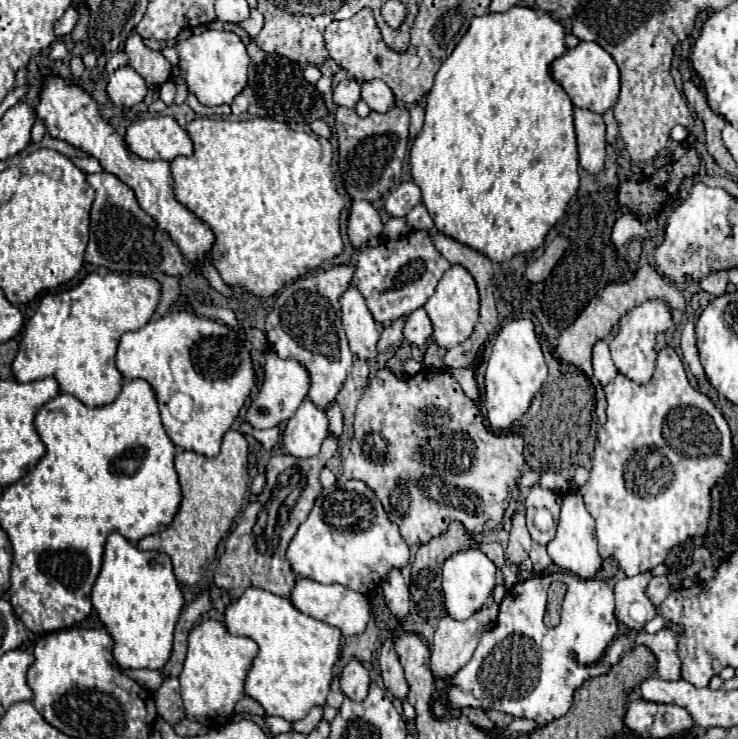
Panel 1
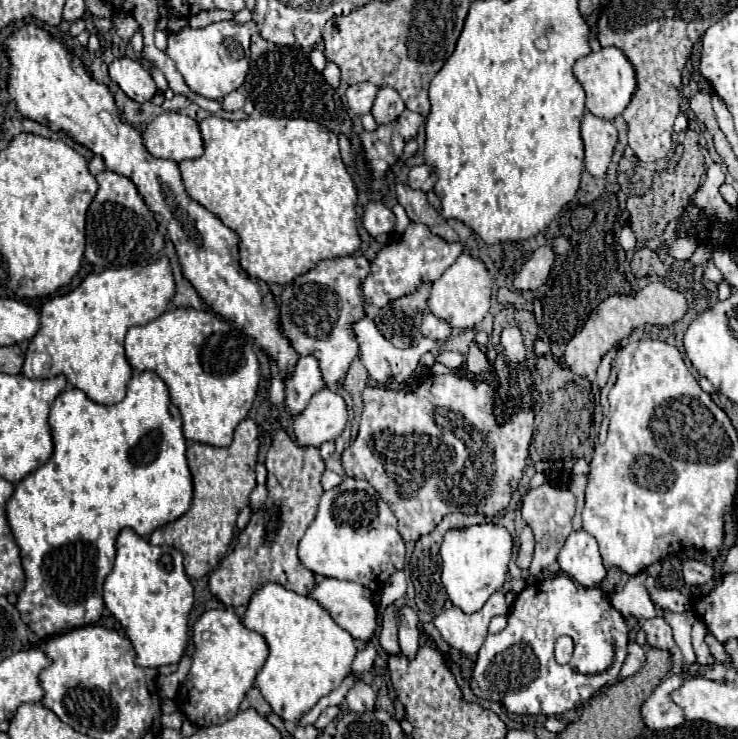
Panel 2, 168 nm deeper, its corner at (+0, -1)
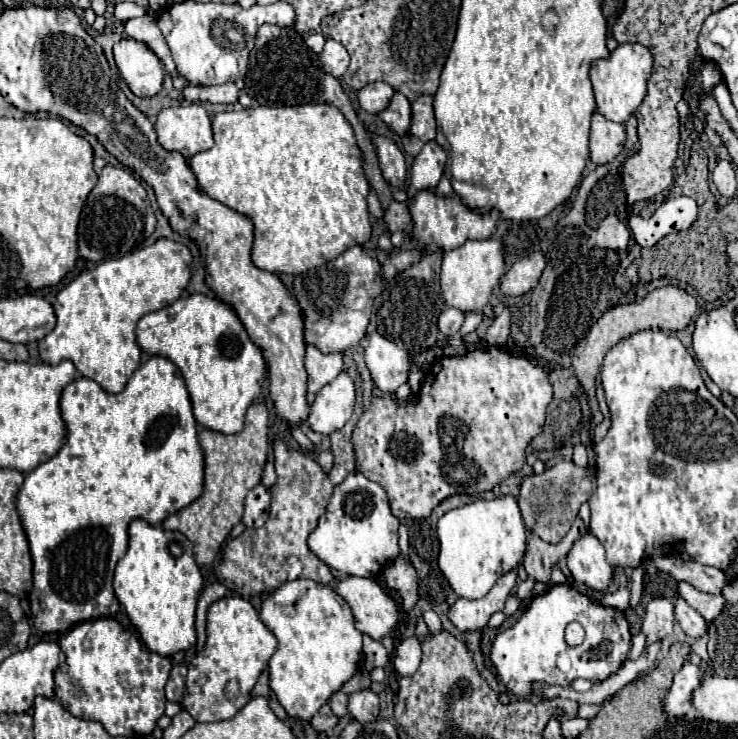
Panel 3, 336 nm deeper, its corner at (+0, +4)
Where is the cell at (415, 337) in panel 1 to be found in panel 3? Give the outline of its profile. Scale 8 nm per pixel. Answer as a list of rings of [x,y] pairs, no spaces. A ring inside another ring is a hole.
[[[449,307],[449,309],[445,309],[445,311],[441,313],[437,325],[439,325],[439,331],[449,337],[449,335],[455,335],[455,333],[461,329],[463,321],[465,321],[465,313],[461,313],[459,309]]]

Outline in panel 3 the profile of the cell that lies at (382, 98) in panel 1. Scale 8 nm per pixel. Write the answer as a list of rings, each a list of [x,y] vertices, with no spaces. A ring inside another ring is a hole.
[[[395,93],[395,97],[391,99],[391,105],[379,113],[379,117],[389,125],[391,131],[395,131],[399,137],[409,133],[409,125],[411,125],[411,117],[409,117],[409,99],[401,93]]]

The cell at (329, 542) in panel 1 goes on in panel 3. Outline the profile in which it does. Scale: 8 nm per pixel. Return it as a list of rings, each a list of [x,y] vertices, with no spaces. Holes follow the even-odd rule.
[[[349,473],[347,479],[335,487],[327,511],[307,543],[331,569],[355,577],[375,577],[399,555],[397,527],[399,519],[393,517],[389,509],[385,489],[375,481],[369,481],[363,473]]]

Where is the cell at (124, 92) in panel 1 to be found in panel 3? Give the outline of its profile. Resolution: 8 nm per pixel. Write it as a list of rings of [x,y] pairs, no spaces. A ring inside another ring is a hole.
[[[127,37],[115,43],[113,53],[121,79],[137,97],[153,97],[161,91],[163,63],[145,43]]]

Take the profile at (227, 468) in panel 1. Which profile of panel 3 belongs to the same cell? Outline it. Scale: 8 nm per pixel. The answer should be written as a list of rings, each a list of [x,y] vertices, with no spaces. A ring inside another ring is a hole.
[[[253,403],[245,417],[241,433],[223,435],[211,429],[199,429],[199,443],[205,451],[205,487],[199,499],[163,521],[163,529],[181,531],[195,541],[195,559],[199,565],[211,565],[221,551],[229,531],[243,517],[245,495],[259,485],[269,451],[269,413],[263,403]]]

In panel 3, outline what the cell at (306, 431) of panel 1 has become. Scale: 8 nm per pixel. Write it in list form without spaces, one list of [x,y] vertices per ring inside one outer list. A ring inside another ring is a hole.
[[[341,371],[337,379],[327,383],[317,393],[307,423],[313,431],[331,435],[351,419],[353,405],[355,405],[355,381],[347,375],[347,371]]]

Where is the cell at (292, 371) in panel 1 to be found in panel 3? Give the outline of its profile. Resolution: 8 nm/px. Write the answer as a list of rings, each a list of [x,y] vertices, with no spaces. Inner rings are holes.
[[[307,345],[305,369],[309,375],[309,395],[313,397],[323,385],[331,383],[343,371],[343,353],[321,353],[317,347]]]

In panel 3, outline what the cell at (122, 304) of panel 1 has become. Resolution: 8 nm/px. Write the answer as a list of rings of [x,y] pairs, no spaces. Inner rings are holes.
[[[161,237],[149,247],[137,248],[125,254],[125,257],[105,259],[91,271],[83,271],[65,289],[59,291],[57,301],[53,303],[57,325],[45,339],[39,341],[41,359],[51,365],[69,359],[75,363],[77,371],[83,377],[97,381],[107,393],[121,393],[133,371],[141,365],[141,349],[135,337],[137,321],[143,315],[151,311],[159,311],[161,307],[167,307],[181,297],[181,291],[187,287],[191,279],[191,263],[193,263],[193,255],[189,247]]]

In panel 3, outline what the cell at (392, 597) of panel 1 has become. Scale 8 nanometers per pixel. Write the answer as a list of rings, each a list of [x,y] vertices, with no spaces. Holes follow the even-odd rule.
[[[415,637],[403,639],[397,647],[397,655],[393,661],[395,671],[401,677],[411,677],[417,671],[419,663],[421,663],[421,643]]]

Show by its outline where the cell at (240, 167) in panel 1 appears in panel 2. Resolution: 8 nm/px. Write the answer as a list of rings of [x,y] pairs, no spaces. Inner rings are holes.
[[[209,116],[199,122],[203,144],[205,144],[205,154],[197,160],[183,160],[179,162],[181,178],[185,184],[185,190],[189,198],[199,202],[203,208],[213,212],[227,228],[235,230],[239,236],[239,264],[241,268],[267,284],[289,284],[293,278],[299,274],[309,272],[317,262],[325,258],[339,258],[339,256],[349,256],[355,250],[359,250],[361,238],[357,234],[357,224],[355,224],[355,202],[357,202],[357,190],[353,186],[353,180],[349,172],[345,170],[345,164],[339,156],[339,146],[337,146],[337,134],[331,130],[323,130],[317,122],[302,118],[273,118],[273,116],[261,116],[261,118],[245,118],[245,120],[223,120],[217,116]]]

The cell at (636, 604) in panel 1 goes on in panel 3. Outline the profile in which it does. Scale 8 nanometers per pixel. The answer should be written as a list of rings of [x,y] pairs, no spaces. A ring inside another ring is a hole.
[[[687,661],[679,673],[675,673],[673,685],[665,697],[665,713],[673,717],[683,717],[693,705],[691,697],[697,685],[701,685],[703,675],[697,665]]]

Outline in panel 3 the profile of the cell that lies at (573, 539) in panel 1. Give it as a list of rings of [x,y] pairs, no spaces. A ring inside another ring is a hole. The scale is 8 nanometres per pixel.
[[[593,535],[575,541],[567,555],[567,567],[577,583],[585,583],[593,591],[605,591],[613,581],[613,569],[605,561],[605,549]]]

